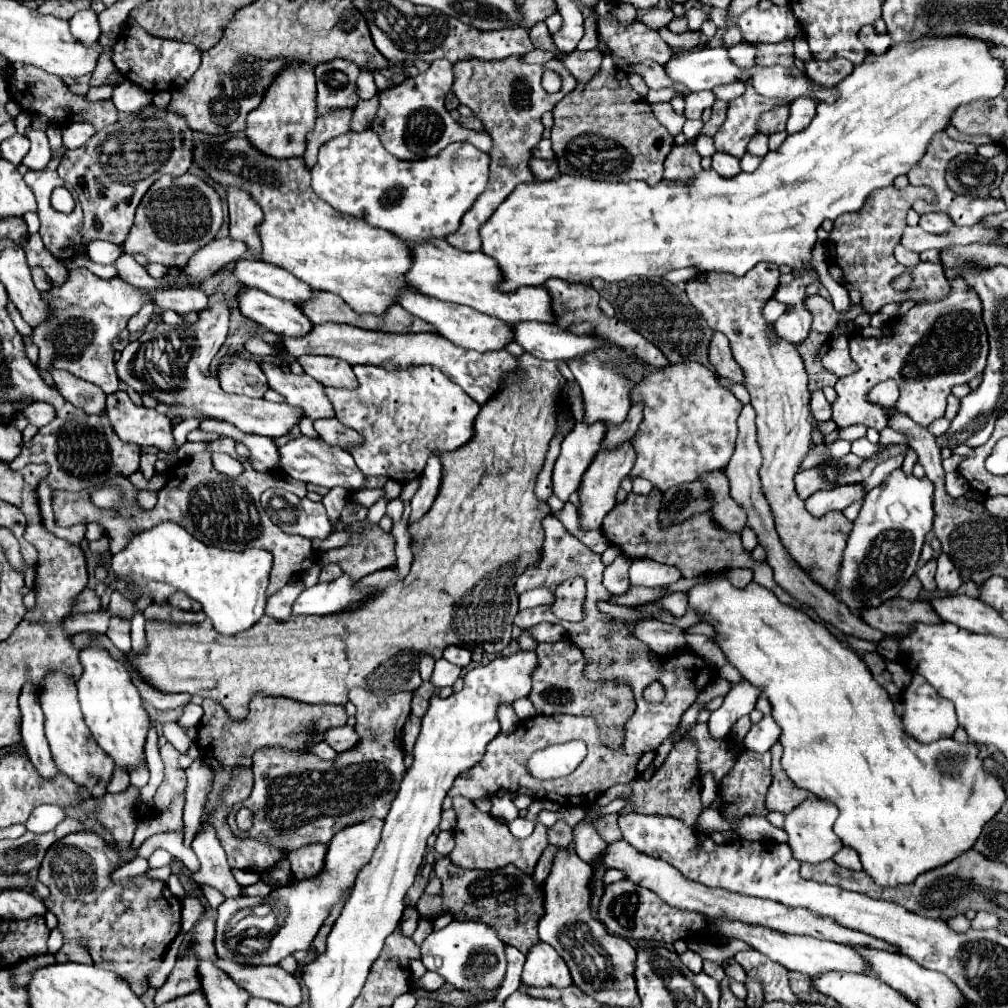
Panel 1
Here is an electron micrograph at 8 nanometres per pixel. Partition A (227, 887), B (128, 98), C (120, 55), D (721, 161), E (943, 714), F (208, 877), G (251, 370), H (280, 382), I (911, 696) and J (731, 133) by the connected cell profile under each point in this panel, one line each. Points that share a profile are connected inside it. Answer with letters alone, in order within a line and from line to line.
A F
B
C
D
E I
G
H
J

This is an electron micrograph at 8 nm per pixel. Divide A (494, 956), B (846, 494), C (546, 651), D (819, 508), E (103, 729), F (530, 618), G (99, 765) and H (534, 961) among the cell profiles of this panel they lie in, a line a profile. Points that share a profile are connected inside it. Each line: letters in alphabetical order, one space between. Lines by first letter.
A
B D
C
E
F
G
H

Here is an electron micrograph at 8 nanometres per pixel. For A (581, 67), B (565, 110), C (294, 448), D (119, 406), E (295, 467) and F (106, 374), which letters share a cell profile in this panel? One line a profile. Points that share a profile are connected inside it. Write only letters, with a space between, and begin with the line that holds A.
A
B
C E
D
F

